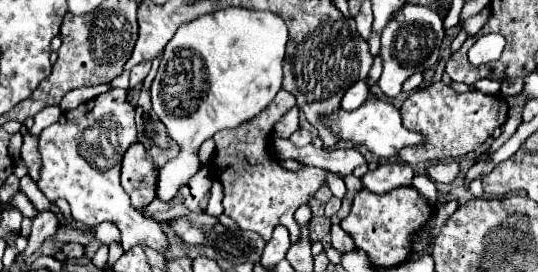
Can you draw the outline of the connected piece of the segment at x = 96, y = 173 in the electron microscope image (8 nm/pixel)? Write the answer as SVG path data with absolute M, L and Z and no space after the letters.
M111 89L97 95L77 109L61 115L61 119L47 127L39 137L39 153L43 159L41 179L37 187L49 201L65 199L71 205L71 215L83 225L97 225L111 221L121 231L121 247L127 253L135 245L149 245L163 253L167 249L167 237L161 231L161 223L143 217L131 203L129 195L119 183L121 157L137 141L135 107L127 101L125 89Z

